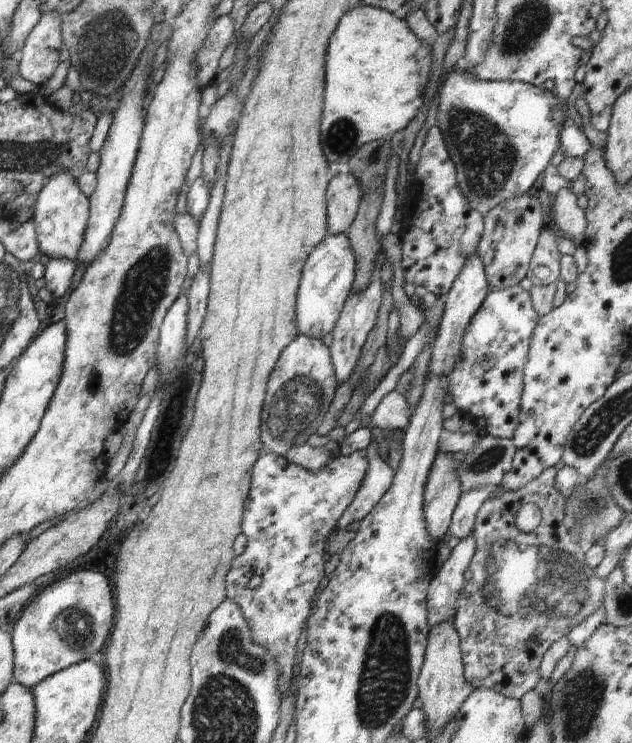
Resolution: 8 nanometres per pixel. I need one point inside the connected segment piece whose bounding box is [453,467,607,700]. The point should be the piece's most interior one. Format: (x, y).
(520, 599)

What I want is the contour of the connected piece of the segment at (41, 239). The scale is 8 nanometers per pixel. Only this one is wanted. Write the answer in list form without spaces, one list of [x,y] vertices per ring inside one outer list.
[[[61,172],[48,179],[36,199],[33,217],[39,252],[50,259],[68,259],[76,262],[84,242],[89,217],[89,198],[78,188],[70,173]]]

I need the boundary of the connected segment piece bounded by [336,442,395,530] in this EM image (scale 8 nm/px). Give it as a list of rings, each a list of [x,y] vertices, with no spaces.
[[[372,442],[366,450],[368,459],[366,476],[356,493],[356,498],[339,516],[336,530],[344,530],[355,520],[361,521],[368,516],[393,483],[395,473],[390,469],[388,462],[379,457],[378,444]]]

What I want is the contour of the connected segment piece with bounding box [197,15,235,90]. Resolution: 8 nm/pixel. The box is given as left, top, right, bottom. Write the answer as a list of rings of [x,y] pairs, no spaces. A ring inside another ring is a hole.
[[[230,15],[218,17],[211,26],[205,44],[197,54],[197,77],[201,90],[217,81],[218,60],[224,54],[226,46],[232,42],[234,27],[235,24]]]

